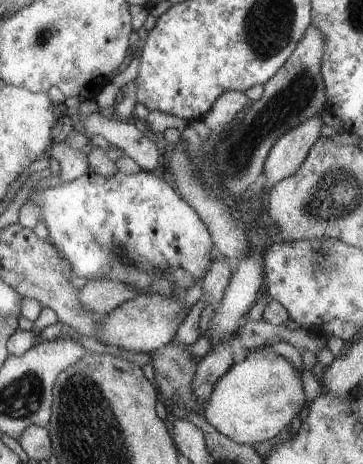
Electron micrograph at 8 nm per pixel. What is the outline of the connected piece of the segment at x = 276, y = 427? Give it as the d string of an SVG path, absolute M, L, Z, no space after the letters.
M270 346L250 350L243 361L232 363L231 368L215 381L203 416L217 432L242 445L273 438L289 426L305 402L300 373L283 356L273 353Z

